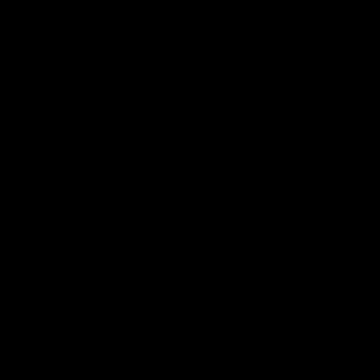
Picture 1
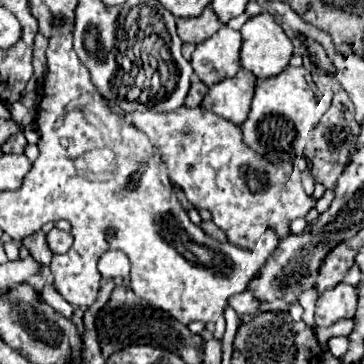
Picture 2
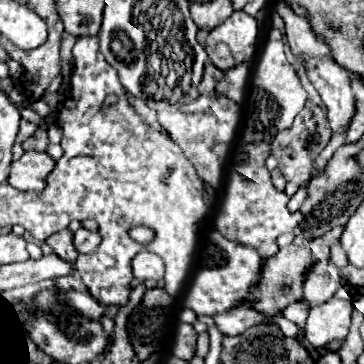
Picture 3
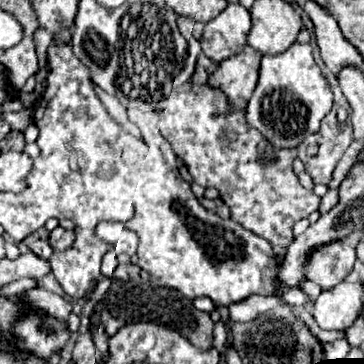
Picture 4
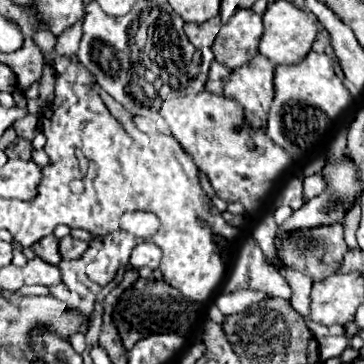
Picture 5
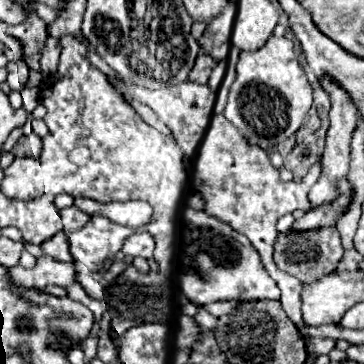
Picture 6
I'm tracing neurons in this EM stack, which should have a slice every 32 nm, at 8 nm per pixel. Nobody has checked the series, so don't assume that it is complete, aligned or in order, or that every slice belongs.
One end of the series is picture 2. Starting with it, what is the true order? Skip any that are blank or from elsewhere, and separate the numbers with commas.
2, 3, 4, 5, 6

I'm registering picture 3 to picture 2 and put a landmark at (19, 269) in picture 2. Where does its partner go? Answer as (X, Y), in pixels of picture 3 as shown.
(43, 268)

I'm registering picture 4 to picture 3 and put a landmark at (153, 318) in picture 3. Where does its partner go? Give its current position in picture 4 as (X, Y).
(125, 293)

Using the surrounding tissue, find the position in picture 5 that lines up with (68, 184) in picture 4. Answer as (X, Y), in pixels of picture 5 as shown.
(79, 193)

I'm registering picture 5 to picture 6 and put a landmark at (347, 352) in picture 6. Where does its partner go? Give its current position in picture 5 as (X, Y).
(359, 353)

